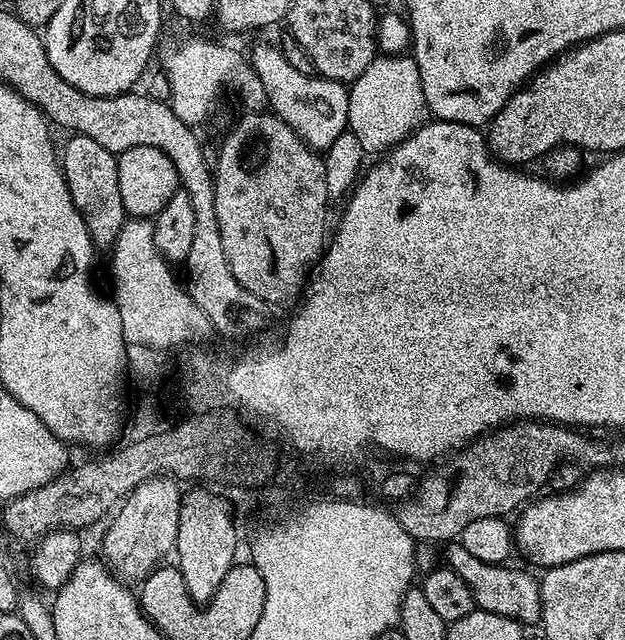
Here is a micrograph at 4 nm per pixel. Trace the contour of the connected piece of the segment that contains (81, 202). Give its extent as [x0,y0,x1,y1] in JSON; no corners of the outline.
[59,134,127,247]

